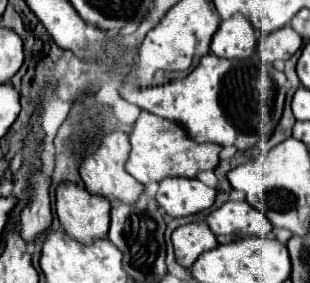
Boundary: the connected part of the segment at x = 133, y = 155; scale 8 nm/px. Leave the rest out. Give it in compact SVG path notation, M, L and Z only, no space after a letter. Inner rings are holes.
M141 112L141 116L137 118L135 130L129 136L129 144L131 144L131 152L129 152L125 170L145 186L151 182L161 182L171 176L195 178L197 172L201 170L215 170L215 166L219 164L219 152L221 152L221 146L199 144L177 122L159 118L149 112Z

